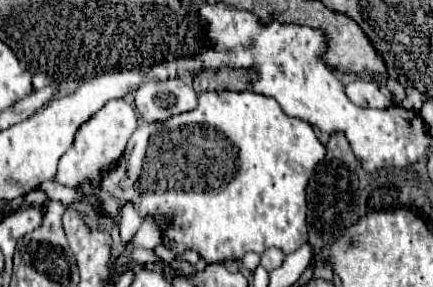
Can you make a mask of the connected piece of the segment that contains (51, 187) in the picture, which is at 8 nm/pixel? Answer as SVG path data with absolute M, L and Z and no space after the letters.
M50 179L50 181L44 181L40 185L40 189L48 195L48 199L56 199L56 201L62 201L64 205L72 205L72 203L78 203L82 199L82 193L78 189L70 189L70 187L64 187L64 185L58 185L58 181Z

